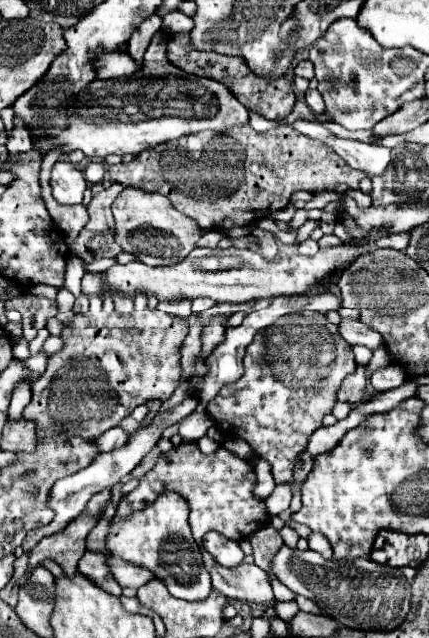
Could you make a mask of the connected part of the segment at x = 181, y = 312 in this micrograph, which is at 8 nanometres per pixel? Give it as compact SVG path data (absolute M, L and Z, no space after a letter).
M182 299L182 301L162 301L162 303L158 303L158 309L168 313L168 315L180 317L180 319L188 319L192 315L188 299Z

